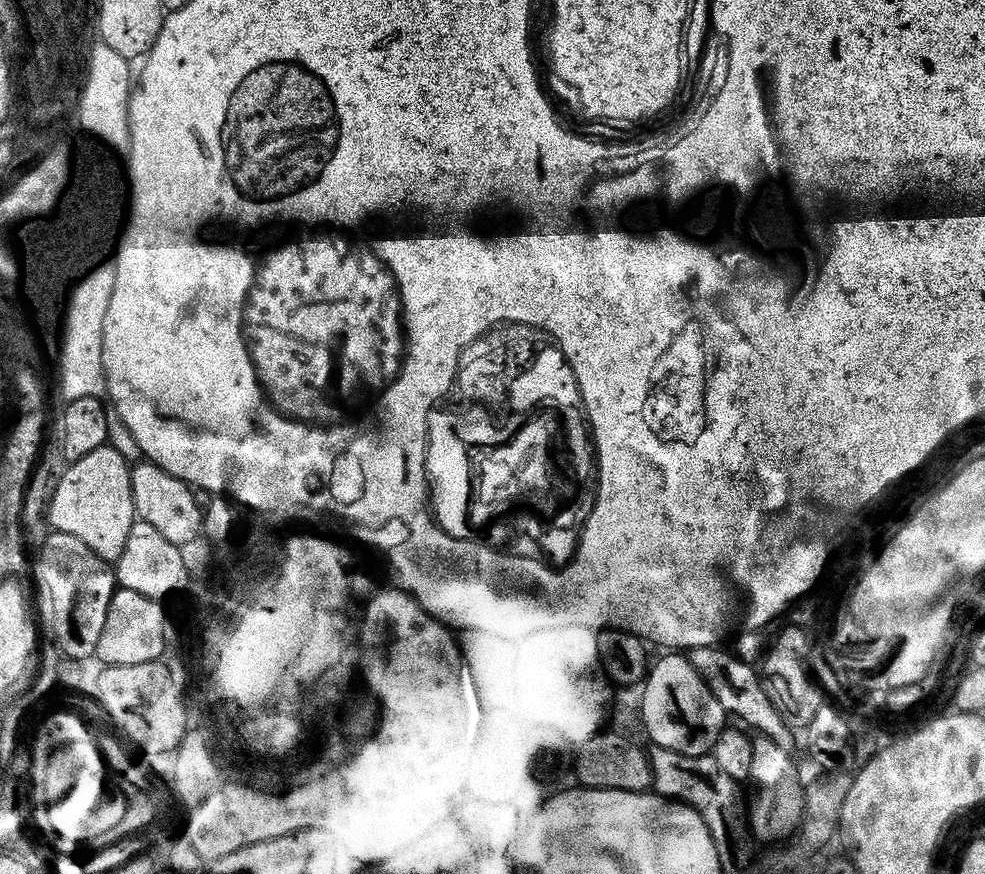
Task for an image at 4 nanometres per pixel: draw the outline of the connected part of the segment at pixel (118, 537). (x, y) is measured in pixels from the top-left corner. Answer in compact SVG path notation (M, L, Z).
M105 442L98 450L90 450L86 458L71 461L64 469L60 480L55 481L51 489L51 499L48 501L47 521L55 531L74 534L99 560L114 562L126 548L126 537L130 534L130 526L136 523L138 517L134 506L132 493L132 469L127 460L111 443Z

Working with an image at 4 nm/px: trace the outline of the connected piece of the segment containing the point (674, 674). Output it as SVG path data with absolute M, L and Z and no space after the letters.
M664 654L660 661L653 663L648 669L648 675L642 681L644 693L642 694L642 722L643 731L648 732L651 743L657 748L678 750L682 754L703 756L711 753L712 744L718 734L726 726L726 713L718 698L706 686L706 682L694 670L694 666L684 654Z

